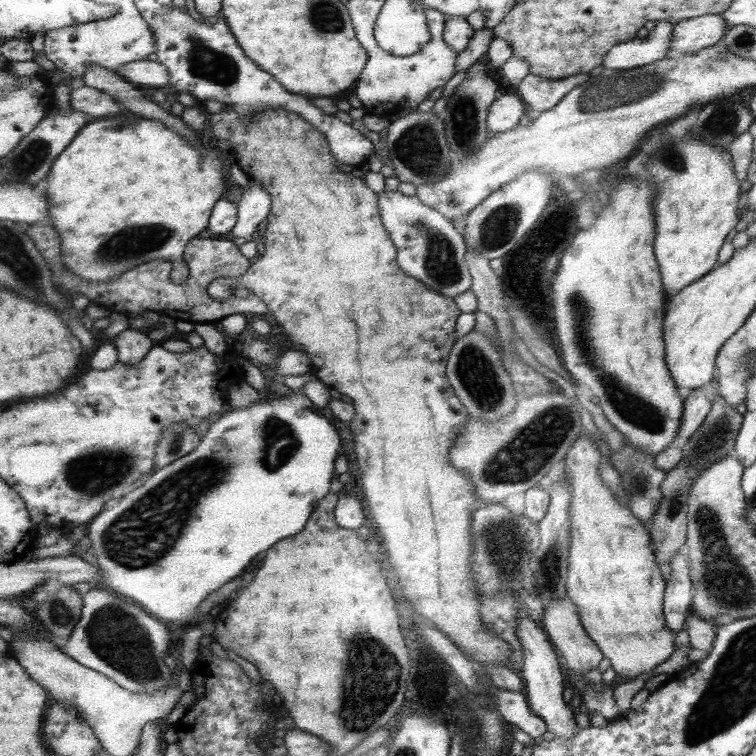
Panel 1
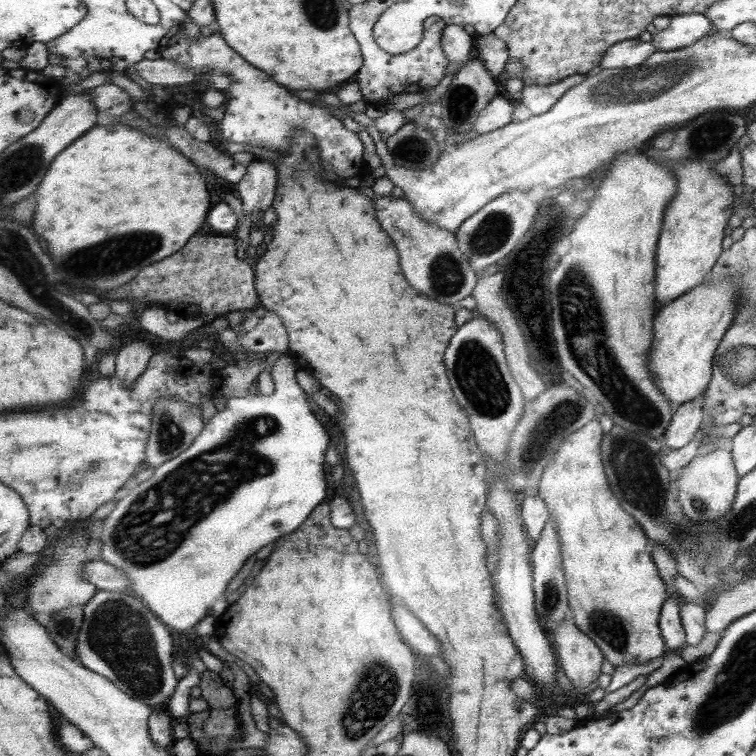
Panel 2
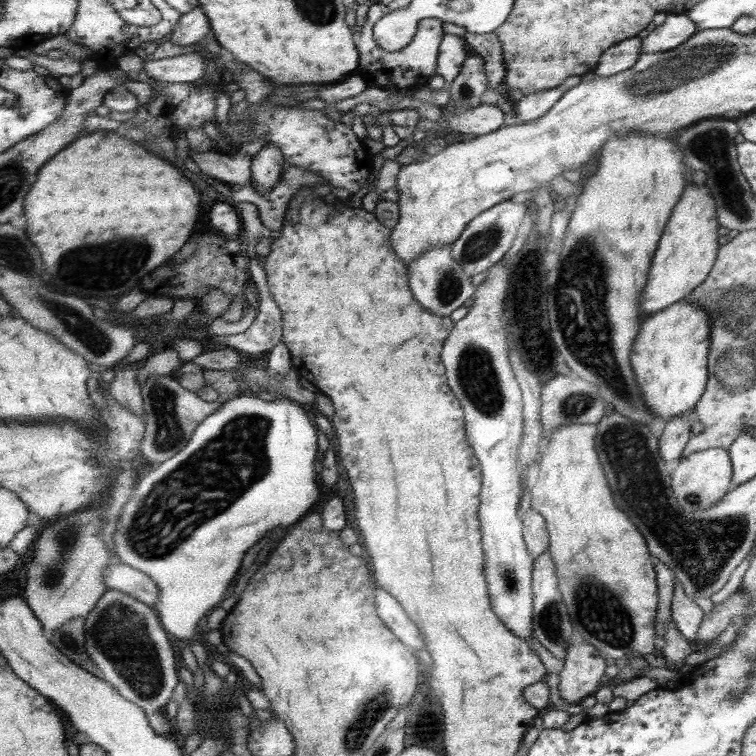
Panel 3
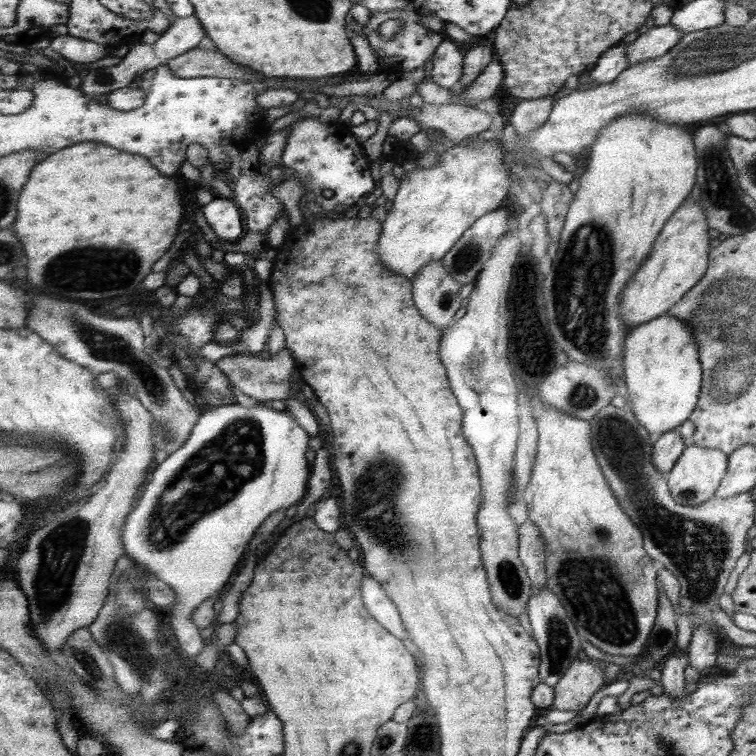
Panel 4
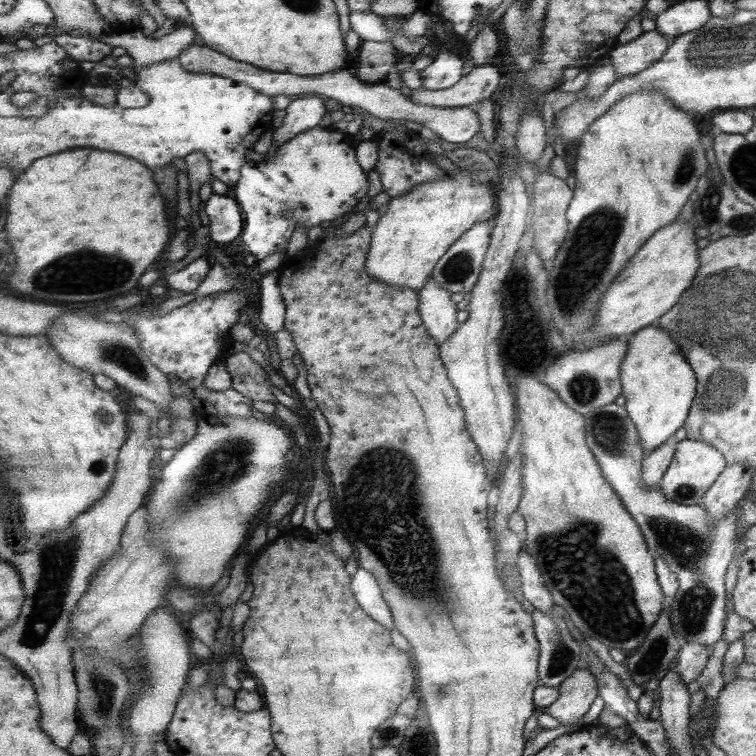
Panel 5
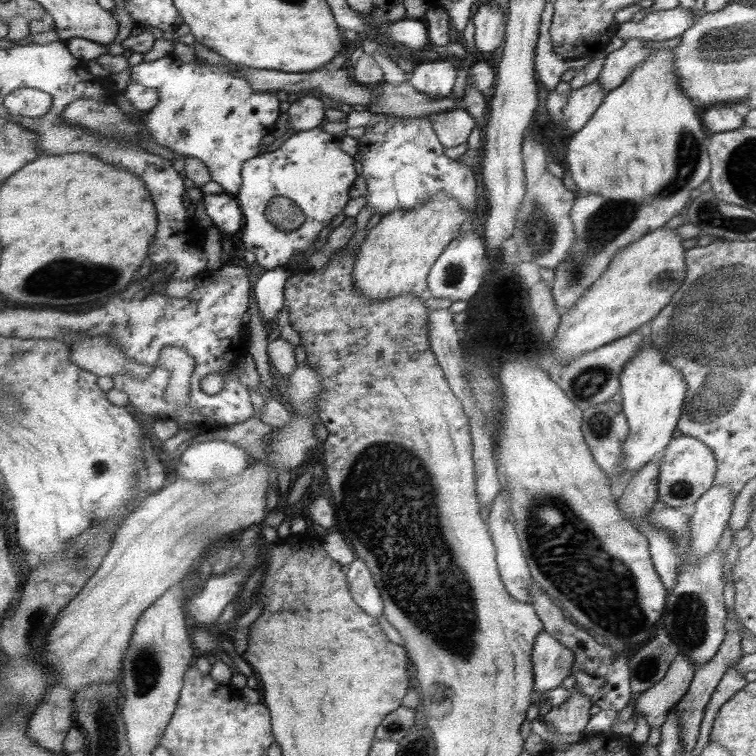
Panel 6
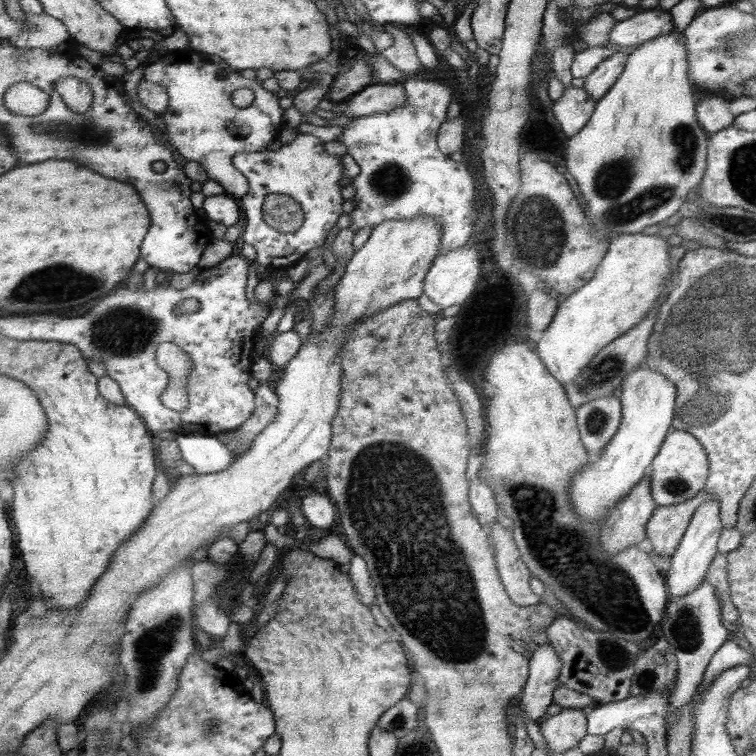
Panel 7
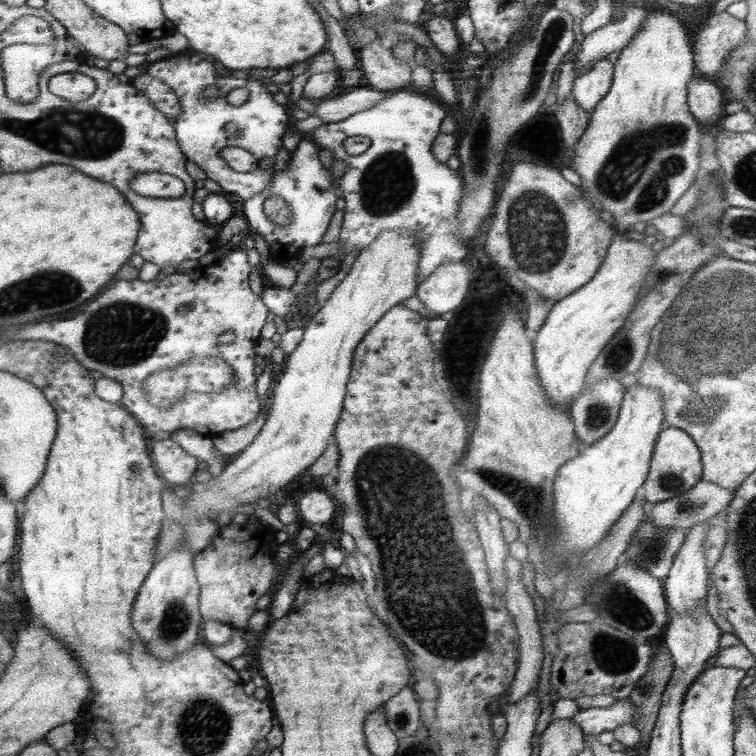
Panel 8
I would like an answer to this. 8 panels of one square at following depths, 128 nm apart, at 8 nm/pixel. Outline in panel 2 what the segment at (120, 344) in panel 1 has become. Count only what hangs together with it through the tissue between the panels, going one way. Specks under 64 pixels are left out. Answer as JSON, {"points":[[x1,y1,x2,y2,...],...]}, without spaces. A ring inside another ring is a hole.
{"points":[[135,340,122,346,116,354,115,378,130,389,148,369,153,357,152,344,143,340]]}

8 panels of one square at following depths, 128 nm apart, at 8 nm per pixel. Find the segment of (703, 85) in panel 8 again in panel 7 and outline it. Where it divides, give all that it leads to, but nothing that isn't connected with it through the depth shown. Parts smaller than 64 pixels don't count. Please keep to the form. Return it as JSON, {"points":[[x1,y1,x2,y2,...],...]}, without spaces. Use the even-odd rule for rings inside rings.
{"points":[[703,92,703,96,698,97,696,106,698,122,701,121,701,126,711,134,731,126,734,116,729,113,727,105,727,98,713,96,713,93,709,96,707,92]]}

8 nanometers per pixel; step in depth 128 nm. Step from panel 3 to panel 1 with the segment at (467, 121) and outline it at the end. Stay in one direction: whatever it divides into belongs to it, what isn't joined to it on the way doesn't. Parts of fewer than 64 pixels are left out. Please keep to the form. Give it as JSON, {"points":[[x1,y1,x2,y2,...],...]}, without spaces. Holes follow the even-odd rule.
{"points":[[503,93,501,96,499,95,498,99,491,105,488,114,487,126,490,128,491,133,497,134,501,132,509,132,514,128,518,128,521,123,525,122,523,114,525,114,525,109,527,107,527,104,520,95,511,93]]}

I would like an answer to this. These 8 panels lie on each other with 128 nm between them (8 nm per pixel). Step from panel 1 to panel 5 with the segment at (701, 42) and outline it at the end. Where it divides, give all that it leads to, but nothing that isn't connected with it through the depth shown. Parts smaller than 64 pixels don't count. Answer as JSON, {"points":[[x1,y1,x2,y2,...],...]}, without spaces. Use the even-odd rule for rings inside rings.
{"points":[[655,28,641,33,635,40,619,44,610,53,618,79,639,74,659,62,671,43,672,39,665,38]]}

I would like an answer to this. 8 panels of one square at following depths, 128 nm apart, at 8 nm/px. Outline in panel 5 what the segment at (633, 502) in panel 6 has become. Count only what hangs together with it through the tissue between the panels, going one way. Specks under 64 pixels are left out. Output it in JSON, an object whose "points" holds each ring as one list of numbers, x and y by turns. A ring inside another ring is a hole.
{"points":[[669,441,664,445,658,446,644,457,644,483,648,487,659,489,663,482,663,477,669,465,675,458,676,447,674,441]]}

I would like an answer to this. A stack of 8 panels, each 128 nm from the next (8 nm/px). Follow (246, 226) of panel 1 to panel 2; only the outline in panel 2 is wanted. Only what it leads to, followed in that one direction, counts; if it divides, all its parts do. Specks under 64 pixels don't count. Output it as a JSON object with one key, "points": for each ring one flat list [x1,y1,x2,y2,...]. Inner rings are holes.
{"points":[[272,160,251,161,246,175,238,183,243,213,255,214,259,210,265,212,273,207,278,184,278,168]]}

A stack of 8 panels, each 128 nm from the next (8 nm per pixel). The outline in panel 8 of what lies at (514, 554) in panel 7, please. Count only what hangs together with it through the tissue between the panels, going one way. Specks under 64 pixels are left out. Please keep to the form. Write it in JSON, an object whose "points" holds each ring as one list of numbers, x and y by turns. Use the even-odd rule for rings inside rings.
{"points":[[510,553,506,558,506,573,508,574,508,585,503,599,507,603,520,634,520,668,517,671,516,680,513,681,508,692,509,700,507,704,513,704,529,695,531,691,537,690,539,674,541,674,541,668,543,668,546,652,544,649,544,638,541,635,539,622,537,622,537,612,535,612,535,606,531,596,529,596,529,592,527,592,525,582,523,582,523,564,521,561,513,558]]}

